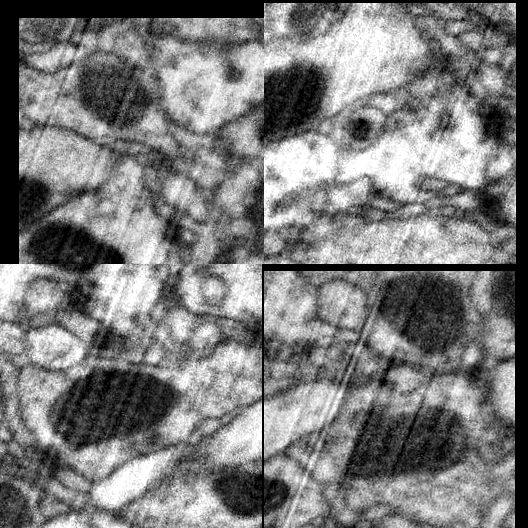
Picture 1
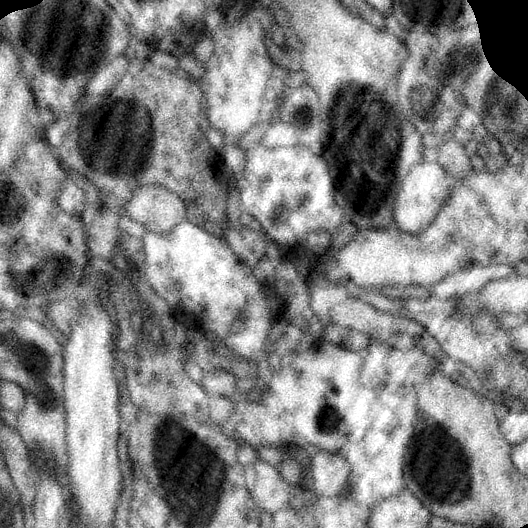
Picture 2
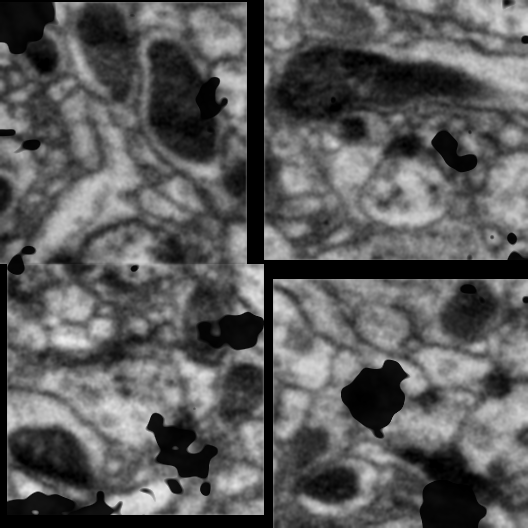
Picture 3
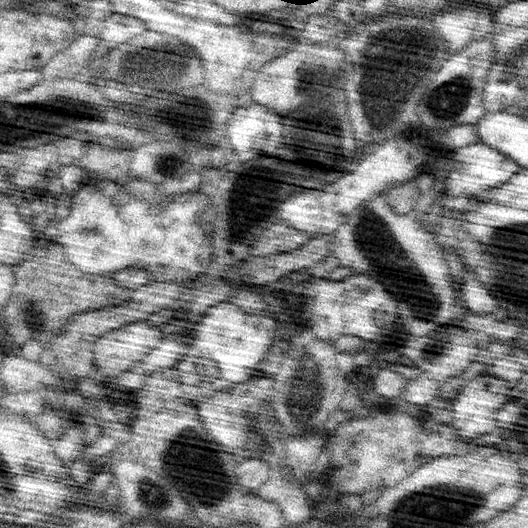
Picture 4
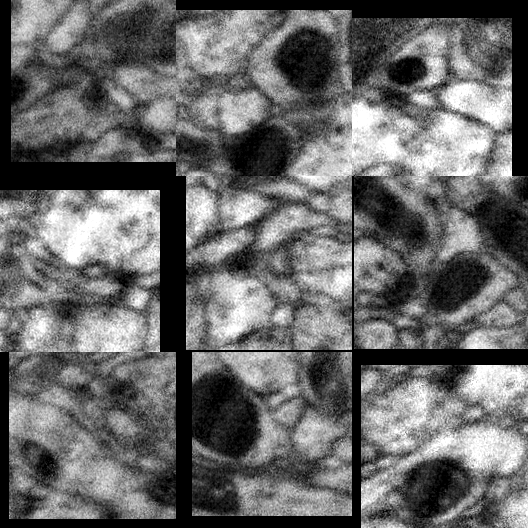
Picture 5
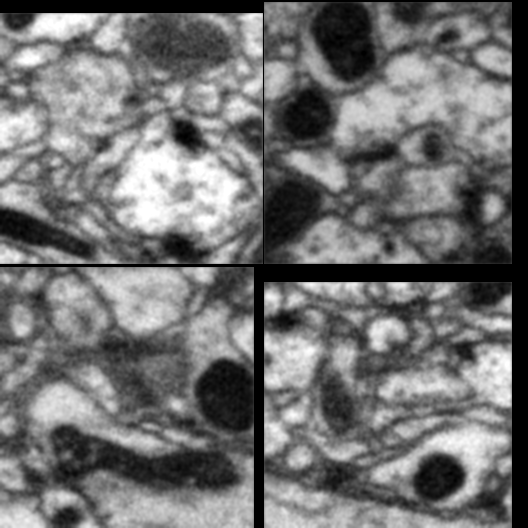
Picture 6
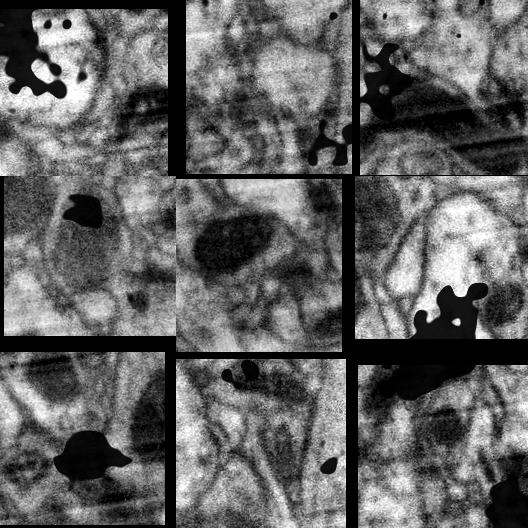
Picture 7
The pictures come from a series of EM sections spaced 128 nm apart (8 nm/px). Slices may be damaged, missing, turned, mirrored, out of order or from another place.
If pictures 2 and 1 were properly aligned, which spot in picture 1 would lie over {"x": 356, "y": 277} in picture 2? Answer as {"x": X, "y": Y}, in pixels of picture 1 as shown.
{"x": 220, "y": 180}

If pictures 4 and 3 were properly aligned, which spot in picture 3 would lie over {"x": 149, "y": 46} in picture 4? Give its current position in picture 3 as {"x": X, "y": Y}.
{"x": 363, "y": 10}

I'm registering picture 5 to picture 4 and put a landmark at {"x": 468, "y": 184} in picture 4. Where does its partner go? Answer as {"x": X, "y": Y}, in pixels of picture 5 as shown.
{"x": 445, "y": 151}

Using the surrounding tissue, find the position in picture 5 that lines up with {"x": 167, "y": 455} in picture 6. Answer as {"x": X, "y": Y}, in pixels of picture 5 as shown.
{"x": 153, "y": 476}

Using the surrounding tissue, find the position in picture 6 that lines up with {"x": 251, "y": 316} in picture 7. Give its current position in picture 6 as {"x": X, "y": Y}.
{"x": 273, "y": 54}

